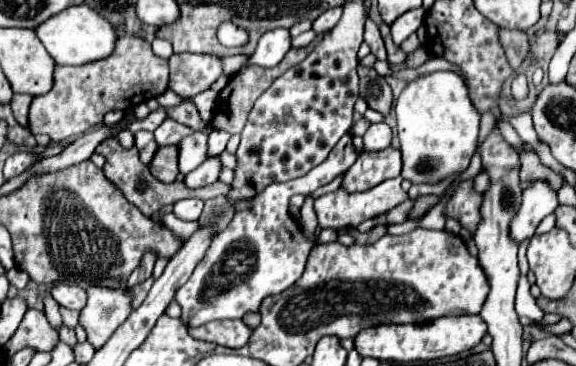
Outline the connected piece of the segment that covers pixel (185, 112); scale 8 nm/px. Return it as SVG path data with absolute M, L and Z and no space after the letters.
M182 101L178 107L168 109L168 115L170 115L174 121L190 127L192 131L200 131L200 133L206 133L206 135L212 133L212 123L210 123L210 121L204 121L204 119L198 115L198 109L194 107L194 103L190 103L190 101Z

